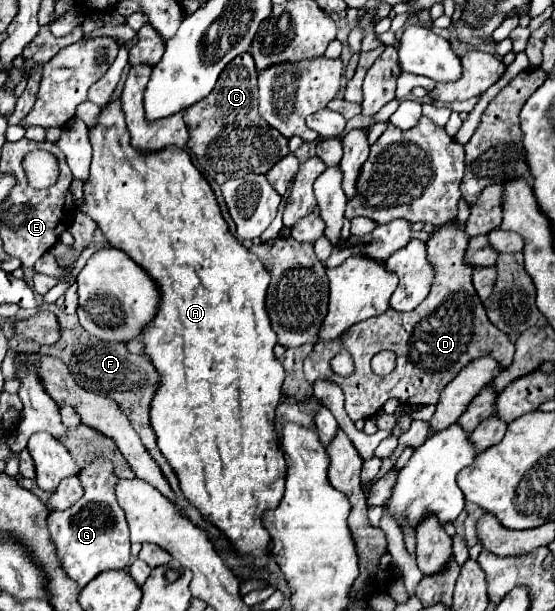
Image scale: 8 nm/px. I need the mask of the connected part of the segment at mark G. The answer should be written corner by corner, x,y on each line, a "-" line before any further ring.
93,460
79,472
79,480
85,494
71,508
51,512
47,516
47,526
61,568
79,584
79,588
83,588
103,570
127,568
131,558
131,542
125,512
115,498
115,482
119,478
113,474
113,464
109,460

